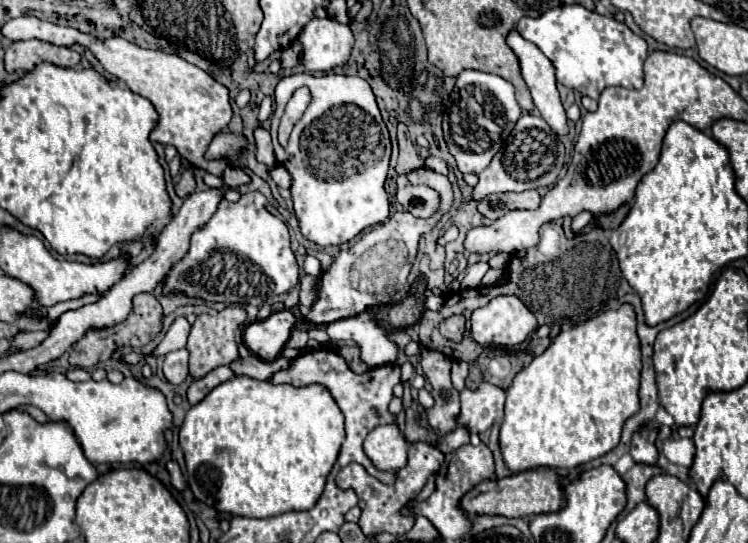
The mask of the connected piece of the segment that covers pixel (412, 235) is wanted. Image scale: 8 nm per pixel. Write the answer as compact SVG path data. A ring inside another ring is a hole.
M419 168L419 170L409 172L407 178L413 185L427 185L439 192L441 208L437 210L437 214L421 220L421 218L415 218L405 212L395 212L395 214L391 214L391 218L387 222L383 222L381 226L374 226L371 232L363 234L348 250L340 250L337 256L333 256L331 266L321 272L319 282L317 282L317 298L315 298L309 314L305 316L305 320L327 326L331 322L357 316L371 306L387 304L391 300L391 296L387 298L383 294L375 296L375 294L365 294L365 292L385 292L385 288L389 288L389 294L395 292L399 272L403 270L403 266L407 266L413 260L413 256L417 256L419 236L423 232L429 232L439 222L439 218L451 208L451 202L453 202L453 190L451 190L447 176L427 170L427 168Z

